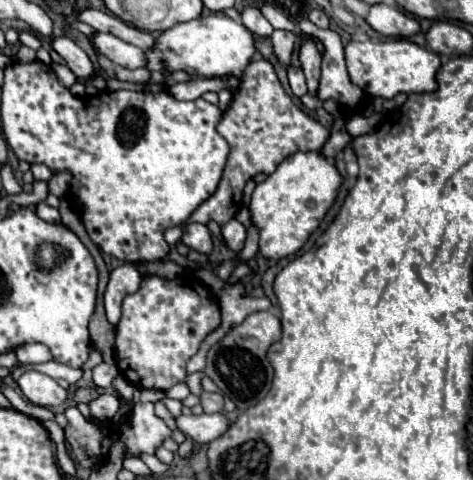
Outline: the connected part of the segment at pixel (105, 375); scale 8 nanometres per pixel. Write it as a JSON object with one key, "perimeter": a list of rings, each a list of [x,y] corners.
{"perimeter":[[[100,362],[98,366],[92,368],[92,380],[96,386],[100,388],[108,388],[112,386],[112,380],[114,376],[118,374],[118,368],[114,364],[106,364],[106,362]]]}

